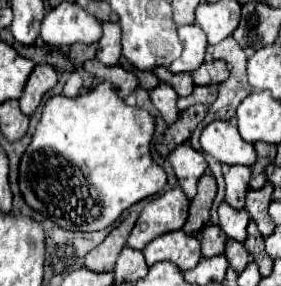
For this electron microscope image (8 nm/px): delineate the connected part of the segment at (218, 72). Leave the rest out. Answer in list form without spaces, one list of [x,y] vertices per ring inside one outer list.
[[[207,60],[203,62],[193,74],[193,82],[197,86],[211,86],[211,84],[221,84],[223,80],[229,78],[229,68],[221,60]]]

